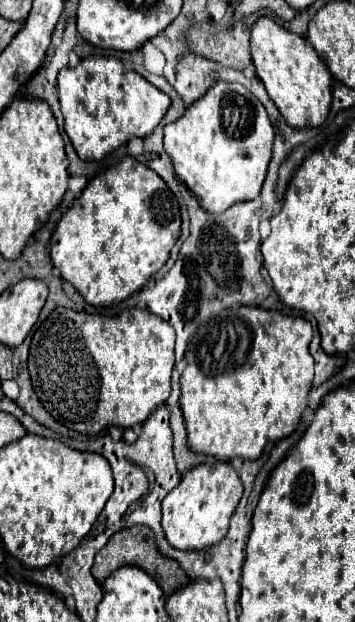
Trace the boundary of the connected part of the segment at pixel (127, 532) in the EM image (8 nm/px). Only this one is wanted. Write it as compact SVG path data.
M130 526L130 528L124 528L120 532L116 532L108 540L108 544L96 554L96 562L92 566L92 574L94 574L96 582L102 584L114 570L118 570L122 566L128 566L128 564L140 566L142 570L146 570L158 582L158 586L164 590L166 596L174 594L176 590L184 588L190 582L190 578L184 574L184 570L178 566L178 562L174 562L174 560L170 560L170 558L166 558L166 556L162 556L158 552L158 548L154 544L154 534L146 526Z

